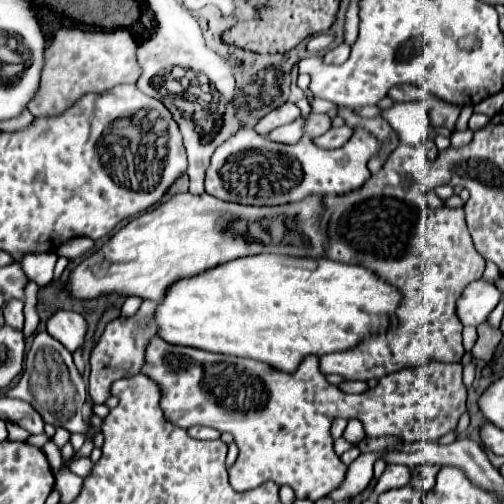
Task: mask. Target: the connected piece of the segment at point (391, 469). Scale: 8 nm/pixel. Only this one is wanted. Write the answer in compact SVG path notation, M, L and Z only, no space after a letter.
M388 465L386 471L380 475L380 479L376 481L374 493L380 495L384 491L404 487L410 483L410 477L412 477L412 471L406 465Z

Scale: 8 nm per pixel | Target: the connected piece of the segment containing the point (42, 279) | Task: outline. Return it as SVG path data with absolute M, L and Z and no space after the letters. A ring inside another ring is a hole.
M30 253L28 257L24 257L24 261L20 261L20 265L22 271L42 287L52 281L56 259L56 253Z

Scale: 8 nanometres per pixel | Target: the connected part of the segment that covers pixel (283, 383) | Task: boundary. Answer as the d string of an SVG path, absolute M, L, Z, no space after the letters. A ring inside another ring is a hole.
M154 337L148 343L144 353L146 363L142 375L148 375L152 381L160 385L160 409L164 417L182 429L190 429L194 425L214 427L218 431L228 431L234 435L234 441L240 449L240 457L234 467L228 471L230 485L236 491L254 489L266 481L274 481L276 485L288 485L294 489L296 499L316 501L326 497L334 489L338 489L346 477L344 463L334 453L330 425L334 417L344 419L360 419L366 427L366 437L400 437L402 441L438 441L442 435L456 429L458 419L466 411L466 387L462 383L462 365L460 363L428 363L420 369L402 369L382 377L374 389L368 389L358 395L342 393L338 387L330 385L320 373L318 357L308 357L296 373L280 373L270 365L260 361L208 353L192 347L168 345L160 337Z

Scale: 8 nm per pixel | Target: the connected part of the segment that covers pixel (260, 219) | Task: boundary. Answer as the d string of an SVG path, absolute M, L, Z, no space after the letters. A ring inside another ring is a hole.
M178 193L126 223L98 251L70 271L64 287L74 299L82 301L112 293L120 297L136 295L144 301L160 301L174 281L192 277L238 257L258 253L322 257L326 245L324 207L320 203L320 195L314 195L292 205L248 207L220 201L208 193ZM236 219L248 223L246 235L232 231L232 221Z

